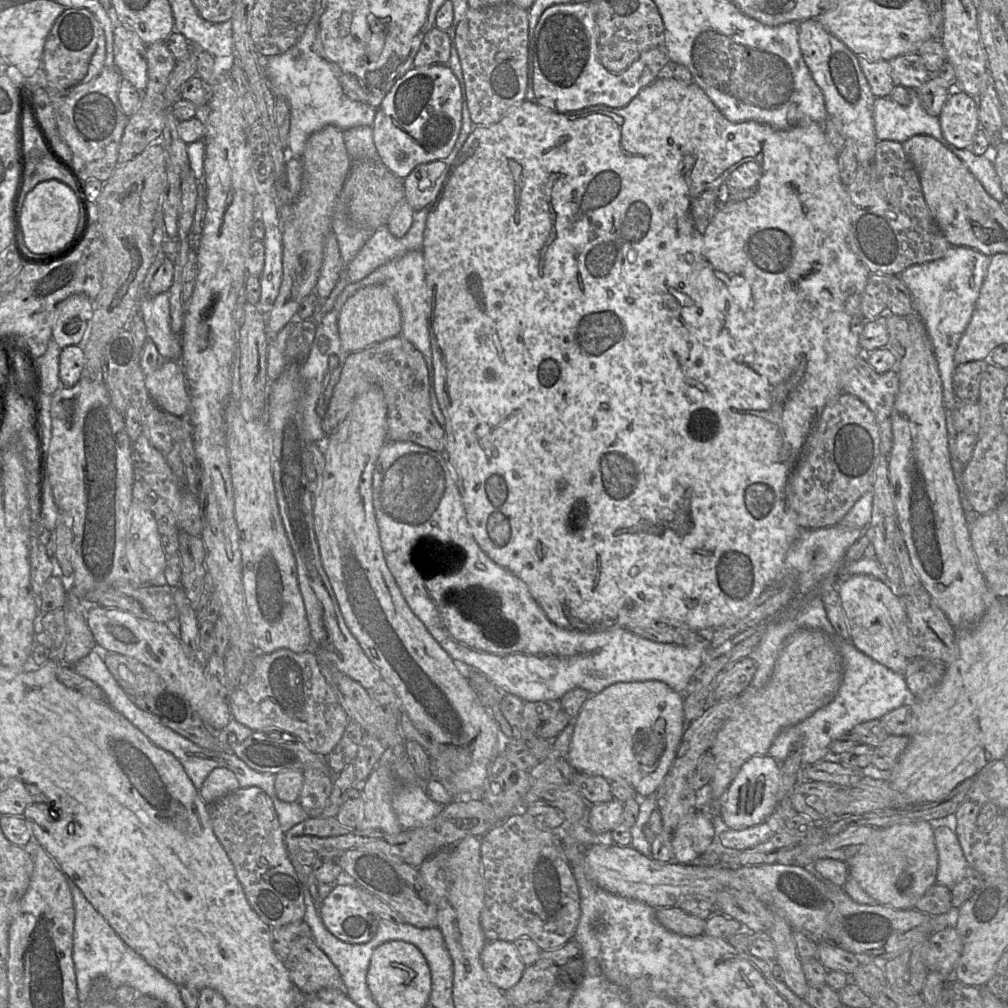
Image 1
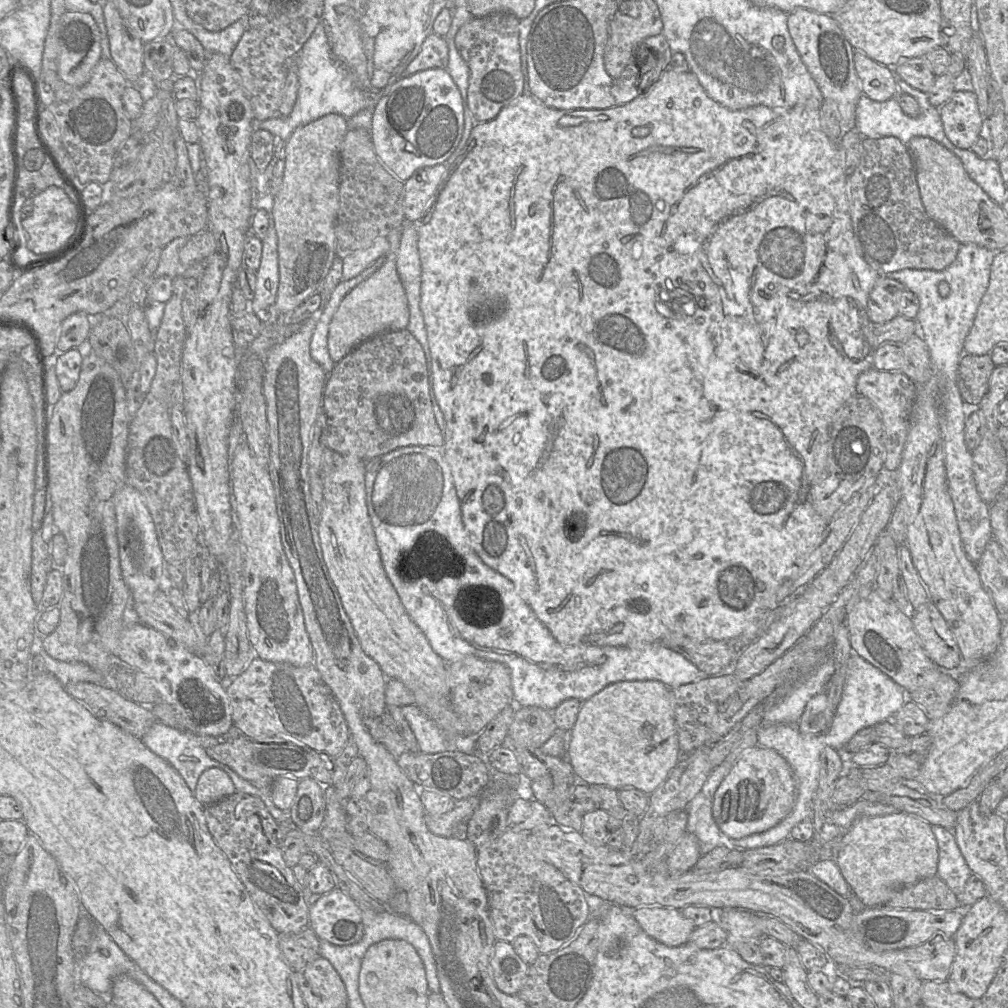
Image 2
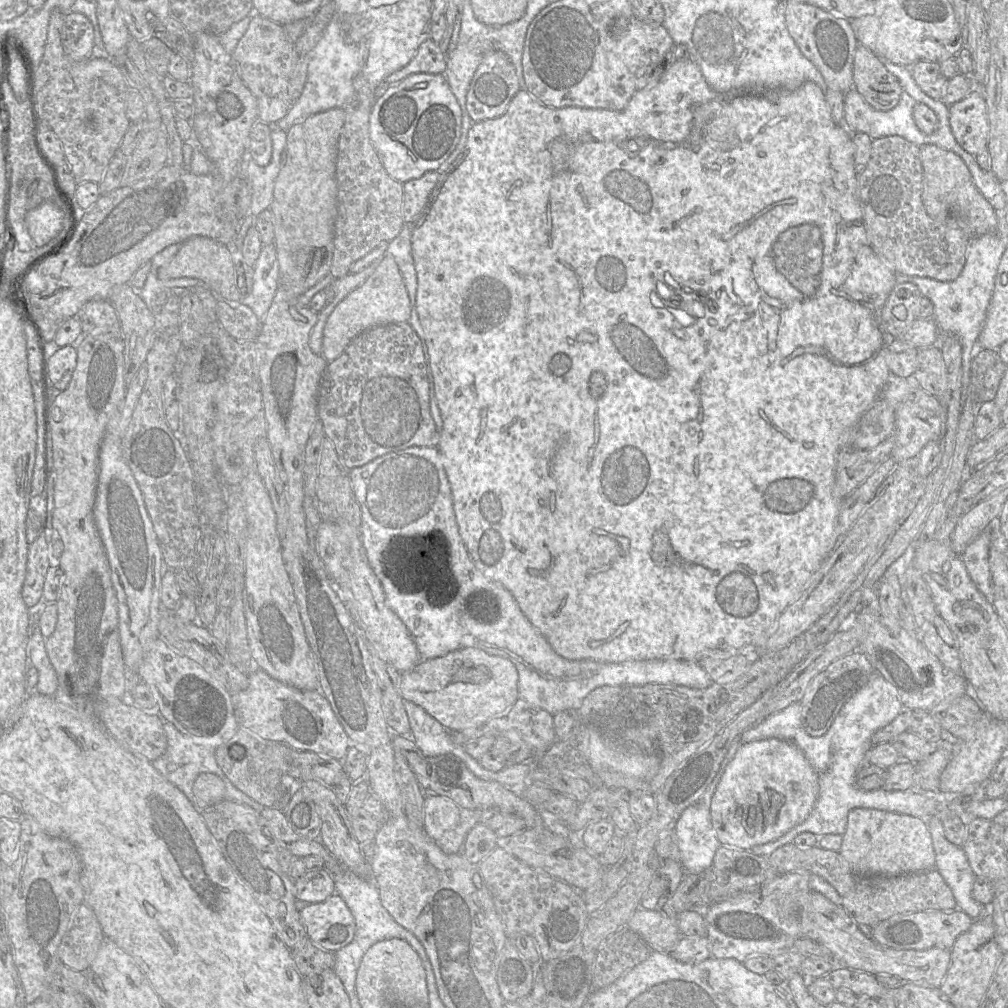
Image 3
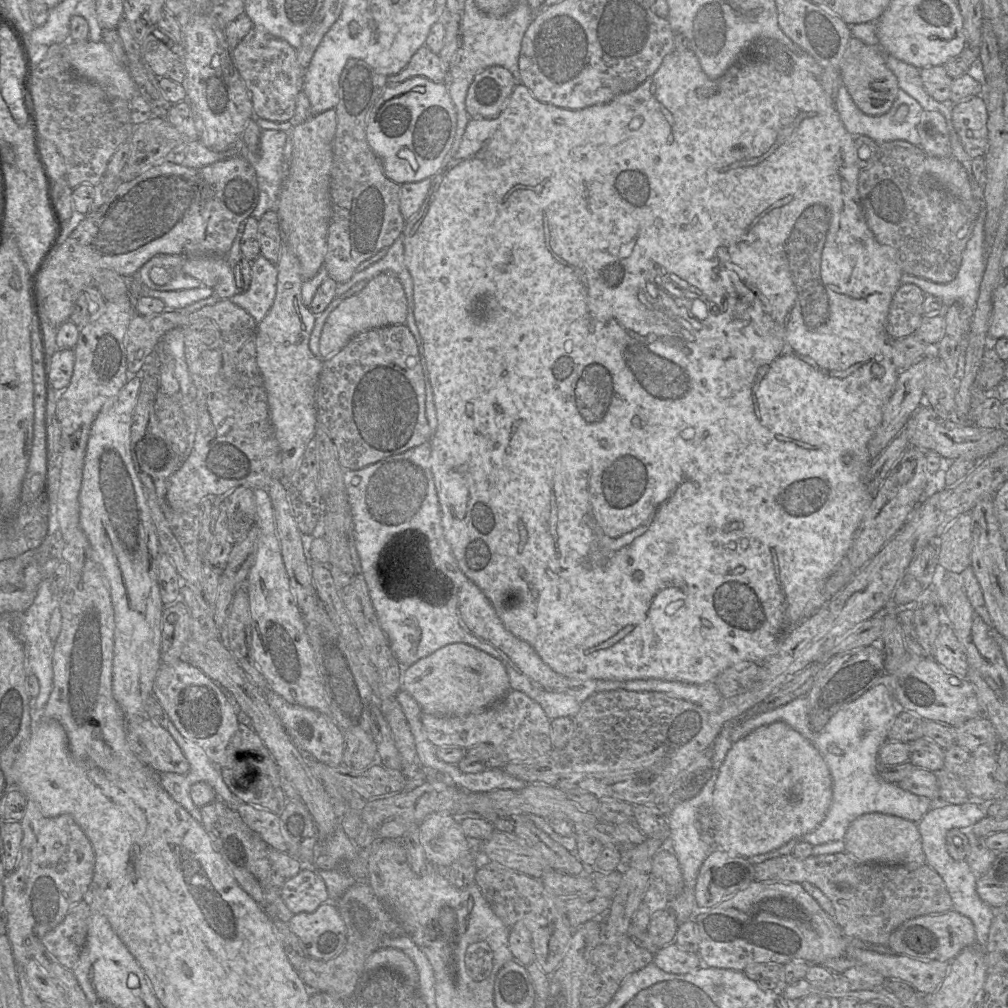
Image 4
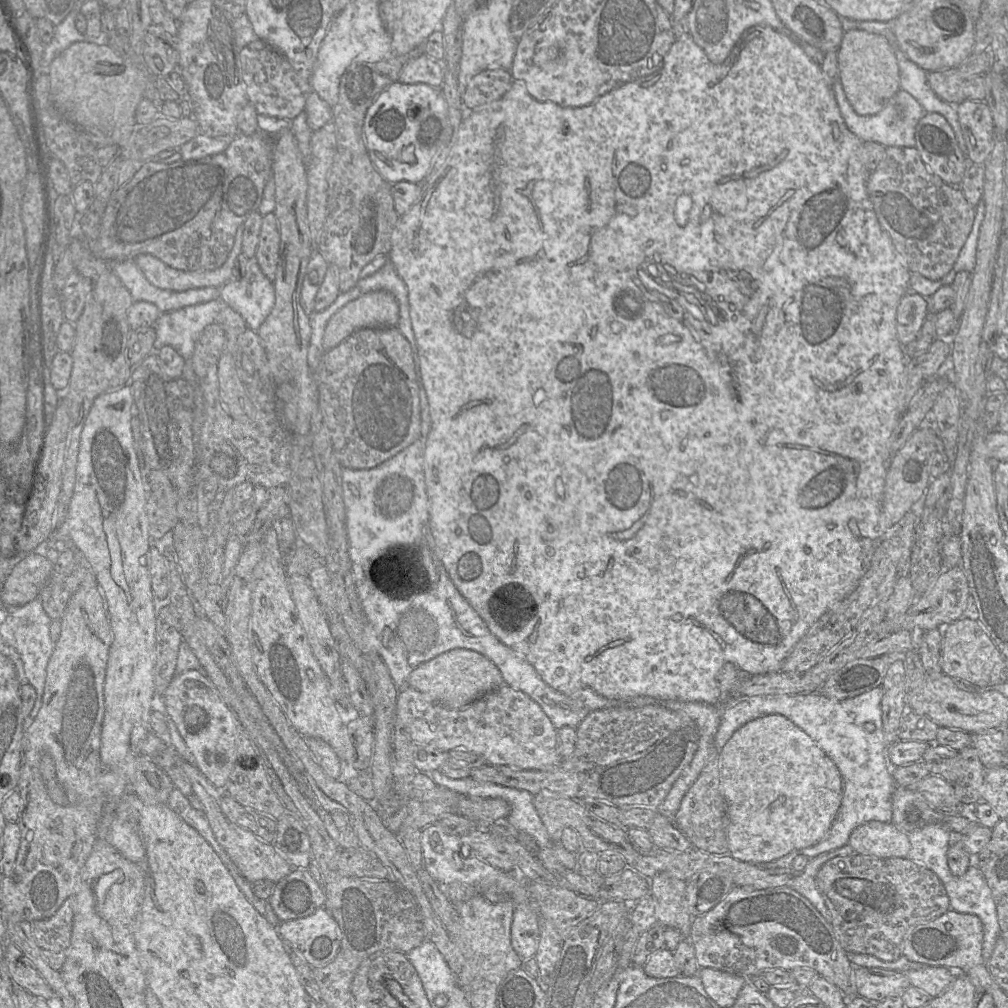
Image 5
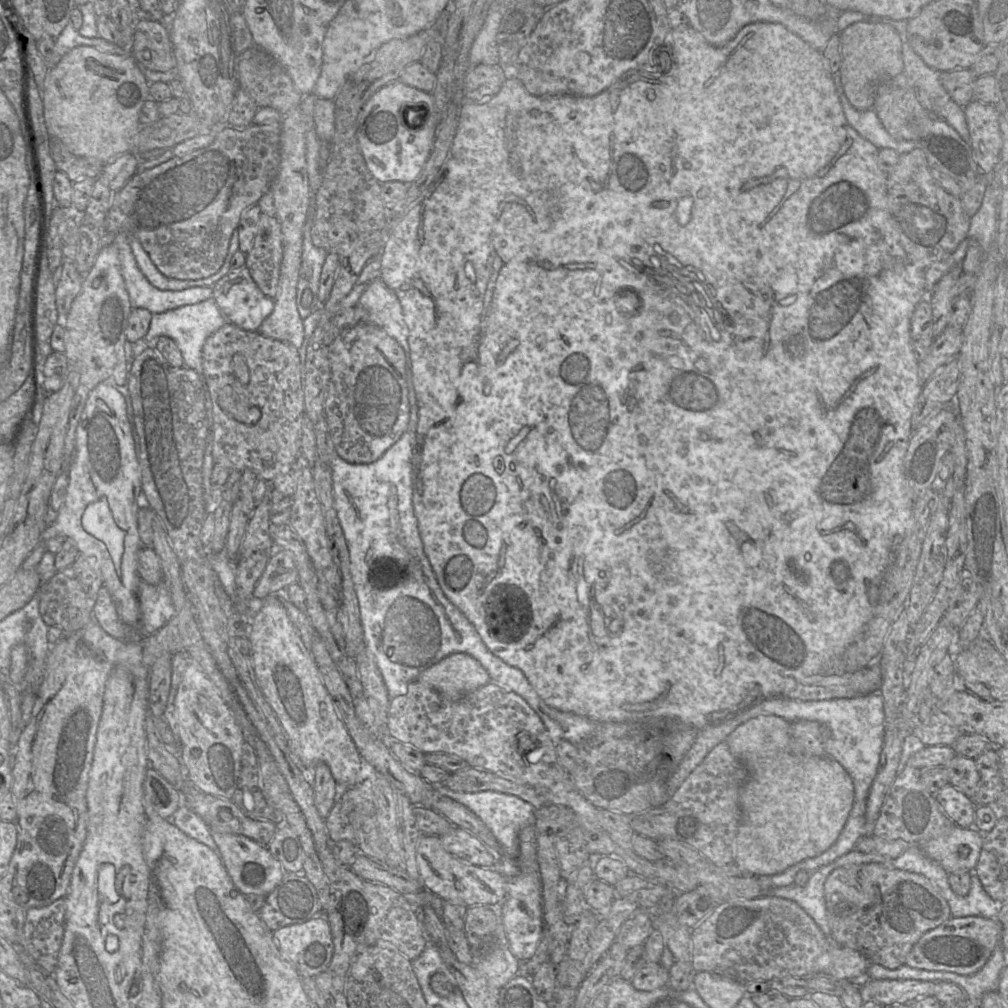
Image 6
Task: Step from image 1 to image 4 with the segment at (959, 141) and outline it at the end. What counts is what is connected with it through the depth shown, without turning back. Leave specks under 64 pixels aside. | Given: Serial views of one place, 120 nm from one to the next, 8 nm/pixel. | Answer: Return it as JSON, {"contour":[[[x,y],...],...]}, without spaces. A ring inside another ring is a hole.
{"contour":[[[981,96],[952,104],[952,123],[965,152],[973,159],[984,157],[988,147],[987,108]]]}

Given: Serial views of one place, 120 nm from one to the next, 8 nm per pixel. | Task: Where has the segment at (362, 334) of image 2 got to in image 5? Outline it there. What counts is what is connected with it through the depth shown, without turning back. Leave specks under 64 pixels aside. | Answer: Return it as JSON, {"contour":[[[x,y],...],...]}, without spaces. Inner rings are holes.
{"contour":[[[388,291],[365,293],[339,309],[328,321],[323,336],[324,352],[366,327],[396,327],[399,306]]]}

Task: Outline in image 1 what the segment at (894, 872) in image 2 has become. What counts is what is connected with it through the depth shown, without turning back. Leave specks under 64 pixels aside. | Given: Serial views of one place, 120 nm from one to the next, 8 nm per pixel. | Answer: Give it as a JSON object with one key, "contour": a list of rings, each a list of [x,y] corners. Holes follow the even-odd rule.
{"contour":[[[925,820],[876,828],[856,854],[844,861],[850,877],[878,904],[914,909],[916,902],[936,883],[938,851],[933,825]]]}

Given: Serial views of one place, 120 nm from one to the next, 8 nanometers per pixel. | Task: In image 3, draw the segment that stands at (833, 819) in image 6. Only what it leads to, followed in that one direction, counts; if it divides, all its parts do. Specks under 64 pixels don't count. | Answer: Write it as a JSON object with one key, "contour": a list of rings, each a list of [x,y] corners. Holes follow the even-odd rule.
{"contour":[[[778,738],[741,743],[712,797],[712,824],[721,845],[750,850],[802,823],[818,795],[818,774],[797,746]]]}

